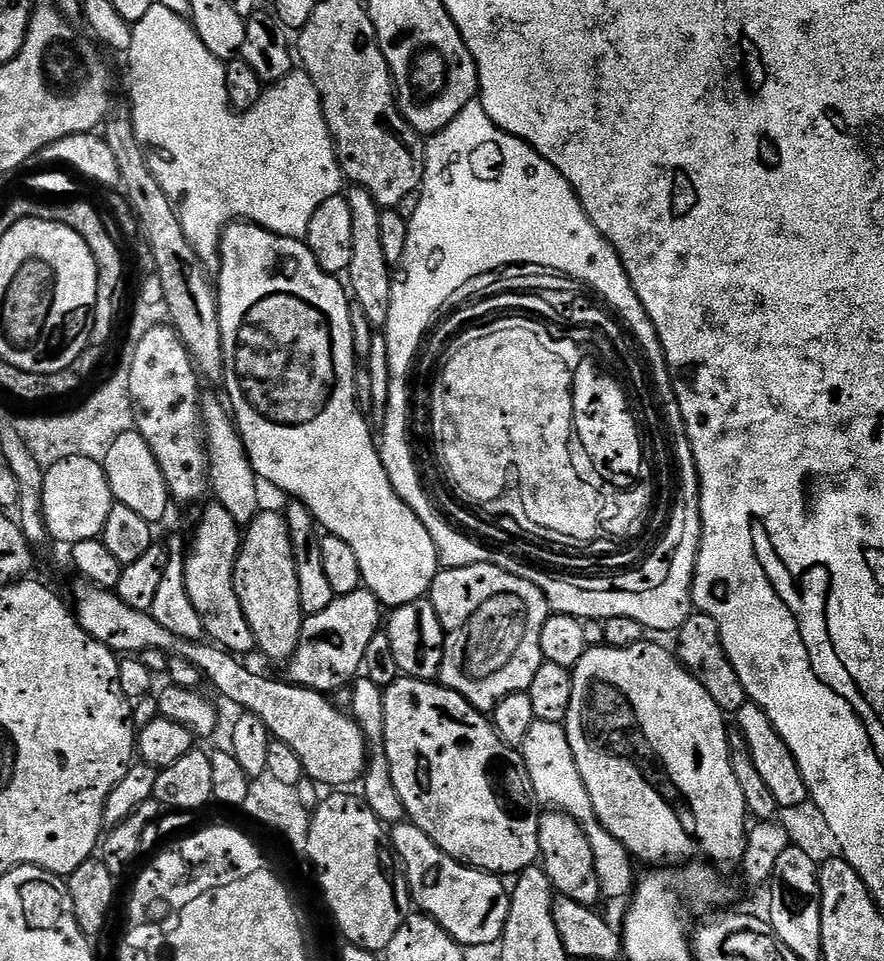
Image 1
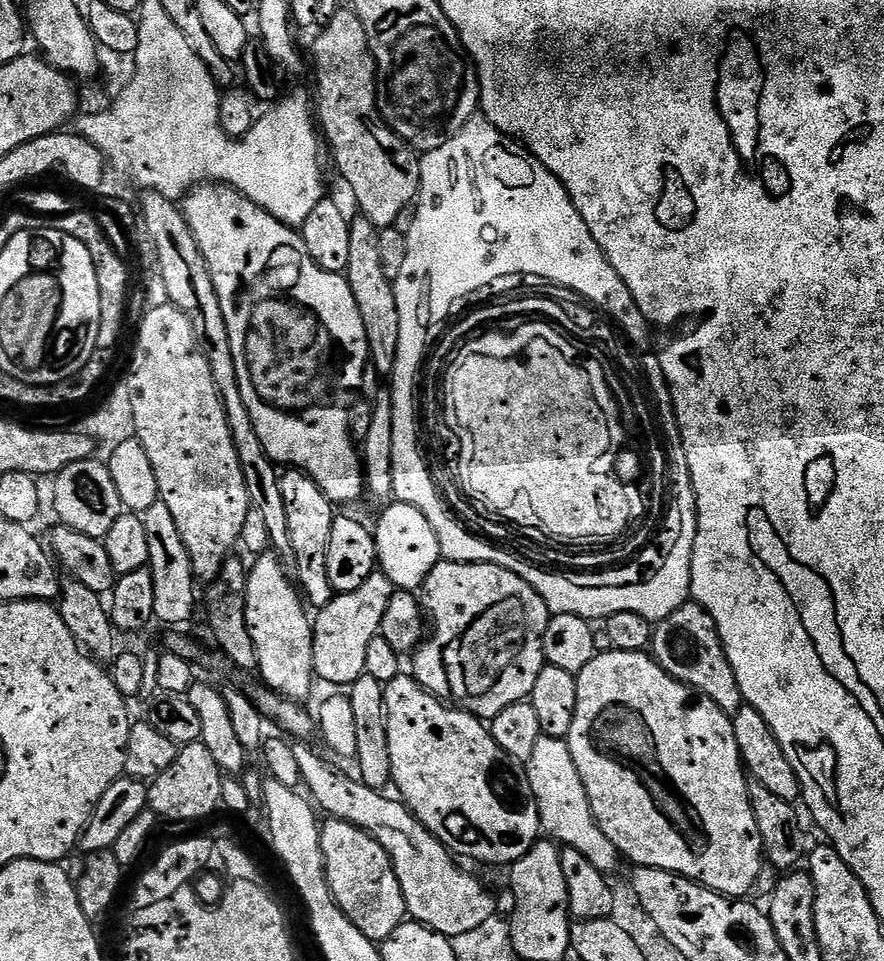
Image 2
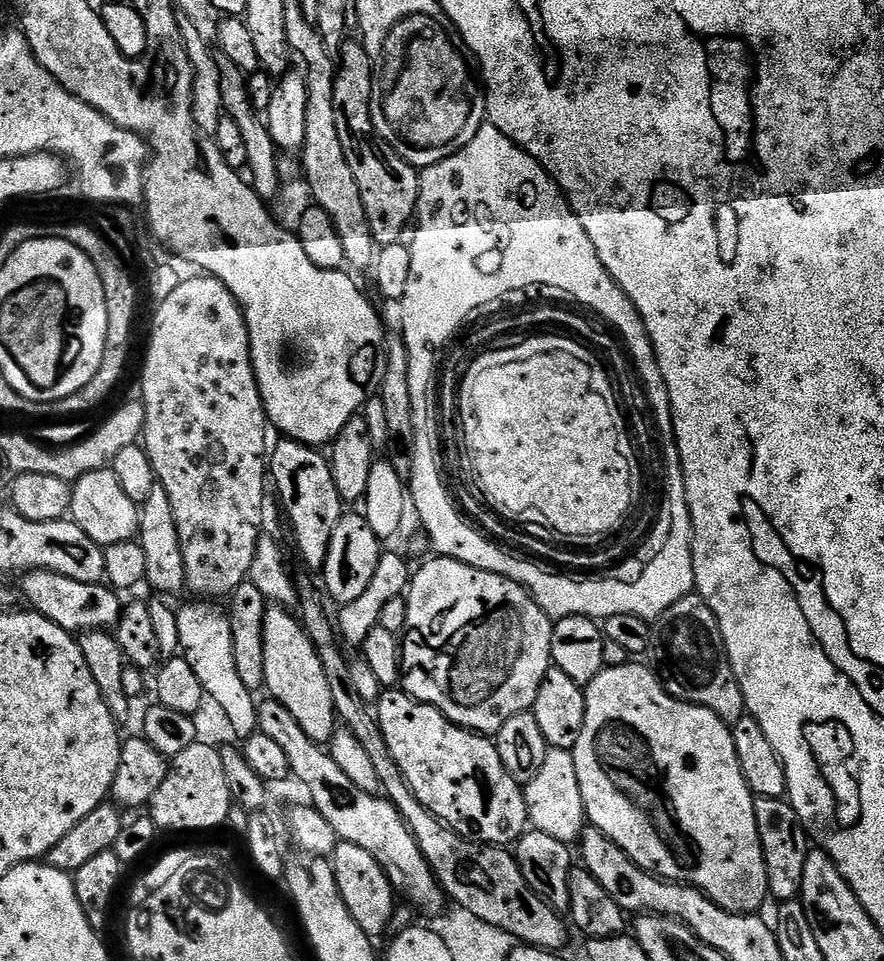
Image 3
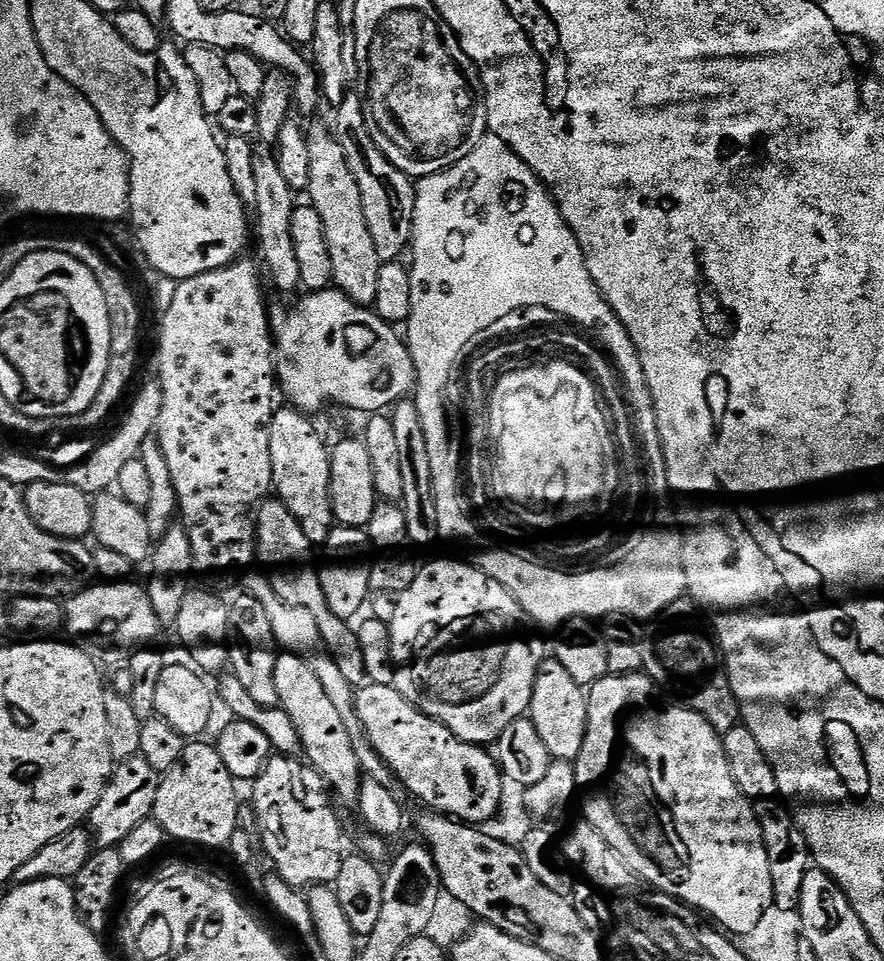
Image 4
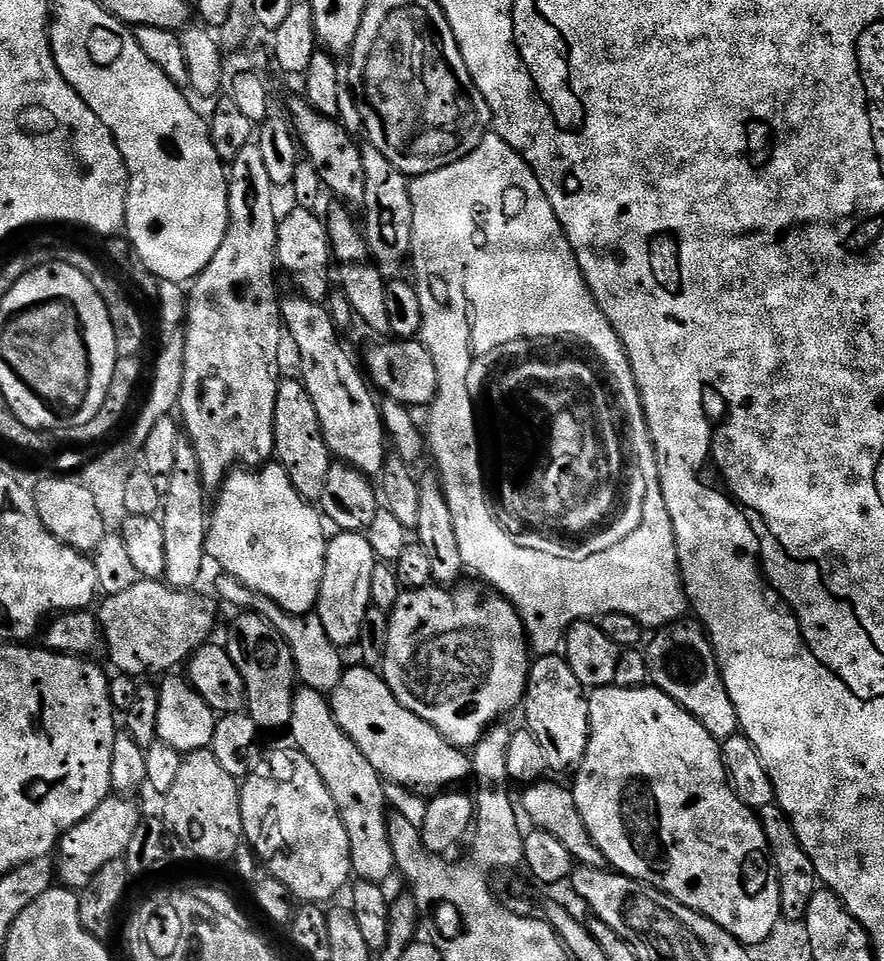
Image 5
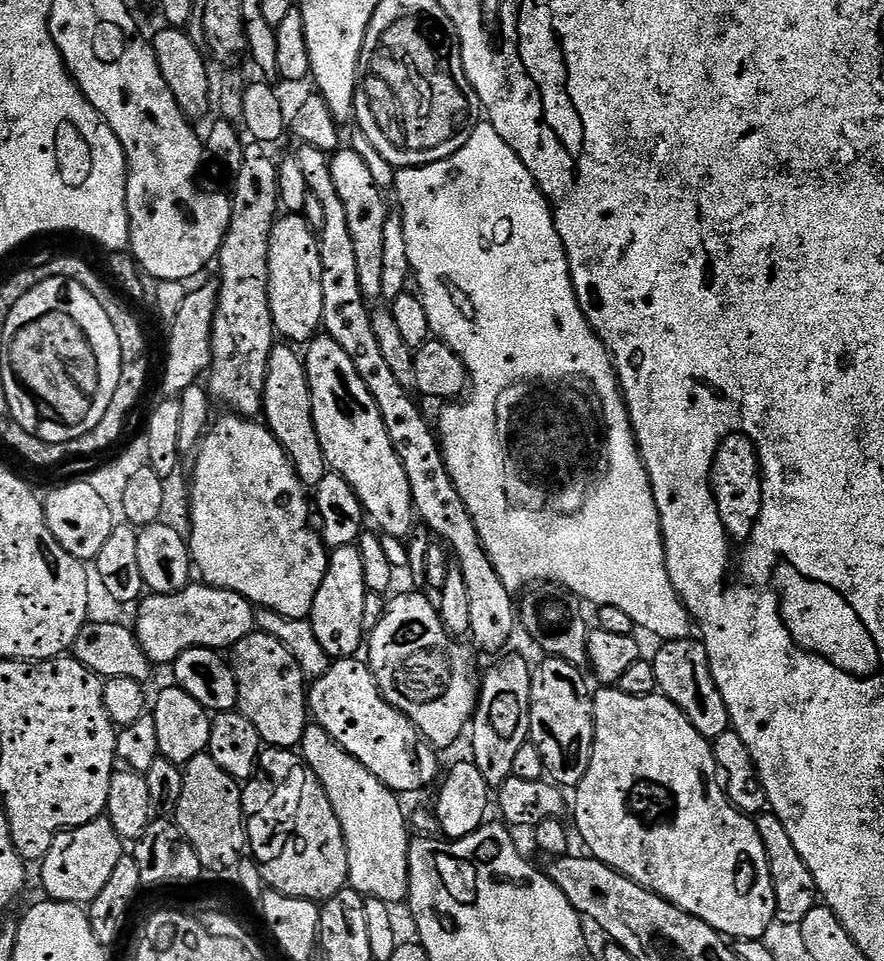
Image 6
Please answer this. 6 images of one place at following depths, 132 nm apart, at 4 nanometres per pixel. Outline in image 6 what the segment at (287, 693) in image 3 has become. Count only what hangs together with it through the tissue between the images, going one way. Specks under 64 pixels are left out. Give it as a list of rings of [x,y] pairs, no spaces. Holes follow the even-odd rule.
[[[315,722],[309,723],[308,729],[302,734],[298,752],[313,776],[318,778],[326,798],[330,798],[330,806],[338,818],[338,826],[342,826],[348,855],[350,887],[367,899],[381,900],[389,906],[403,905],[408,899],[410,825],[406,819],[406,809],[400,805],[401,797],[391,792],[381,780],[374,778],[374,774],[370,774],[370,770],[366,770],[366,766],[362,766],[358,758],[354,758],[338,742],[334,742],[334,738],[330,738],[330,734],[326,734],[326,730]]]

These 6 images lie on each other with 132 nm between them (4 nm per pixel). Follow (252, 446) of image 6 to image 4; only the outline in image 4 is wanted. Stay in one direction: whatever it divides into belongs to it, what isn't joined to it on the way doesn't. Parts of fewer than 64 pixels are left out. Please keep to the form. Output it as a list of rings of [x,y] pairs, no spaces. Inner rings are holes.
[[[268,498],[259,505],[258,511],[255,513],[256,518],[256,551],[259,559],[265,560],[268,564],[280,568],[276,572],[276,577],[272,580],[272,588],[281,596],[279,599],[288,606],[299,606],[310,610],[310,614],[314,614],[314,622],[318,622],[318,630],[320,637],[324,643],[325,649],[334,658],[334,666],[338,666],[338,670],[346,678],[346,682],[350,682],[352,687],[359,690],[369,683],[366,674],[366,661],[362,658],[362,645],[358,642],[358,634],[356,628],[351,623],[342,618],[338,618],[338,614],[334,614],[334,610],[330,610],[330,602],[326,602],[326,594],[322,594],[322,582],[320,581],[319,571],[312,568],[284,568],[287,564],[304,564],[311,558],[314,552],[313,544],[308,541],[306,534],[302,530],[300,520],[294,518],[294,514],[290,514],[288,509],[279,498]]]

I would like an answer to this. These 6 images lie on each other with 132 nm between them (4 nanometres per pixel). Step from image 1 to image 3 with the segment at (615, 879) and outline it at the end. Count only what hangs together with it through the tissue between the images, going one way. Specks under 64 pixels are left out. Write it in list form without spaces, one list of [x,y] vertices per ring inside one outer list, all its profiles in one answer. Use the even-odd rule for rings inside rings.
[[[560,748],[549,749],[538,774],[529,784],[523,785],[524,797],[528,803],[528,819],[531,827],[542,834],[550,834],[550,838],[558,838],[558,842],[572,846],[579,841],[586,827],[584,803],[582,802],[582,786],[578,786],[578,770],[574,770],[574,758],[571,752]]]

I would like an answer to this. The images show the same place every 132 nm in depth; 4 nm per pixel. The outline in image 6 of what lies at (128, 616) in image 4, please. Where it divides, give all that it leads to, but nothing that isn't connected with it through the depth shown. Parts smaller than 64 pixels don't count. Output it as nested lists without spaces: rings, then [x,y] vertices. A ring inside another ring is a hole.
[[[203,582],[189,583],[187,588],[168,596],[145,595],[139,608],[134,631],[142,650],[156,666],[171,665],[191,648],[231,649],[256,628],[257,609],[249,600],[242,598],[242,594]]]

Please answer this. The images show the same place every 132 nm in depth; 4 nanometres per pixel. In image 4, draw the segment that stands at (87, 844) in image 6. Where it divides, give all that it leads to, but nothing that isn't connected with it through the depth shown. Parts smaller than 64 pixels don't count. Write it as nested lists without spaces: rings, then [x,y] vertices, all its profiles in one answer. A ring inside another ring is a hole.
[[[135,756],[129,760],[119,761],[112,769],[112,777],[108,780],[100,801],[88,815],[86,824],[92,834],[96,848],[114,848],[119,846],[122,838],[138,826],[138,822],[149,819],[154,810],[154,798],[158,798],[158,786],[161,773],[150,766],[143,756]]]

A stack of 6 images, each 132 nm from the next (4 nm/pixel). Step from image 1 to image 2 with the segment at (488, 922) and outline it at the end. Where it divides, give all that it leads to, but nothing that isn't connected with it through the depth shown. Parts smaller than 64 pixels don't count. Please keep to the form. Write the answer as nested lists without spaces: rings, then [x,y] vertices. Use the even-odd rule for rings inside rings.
[[[296,742],[292,744],[292,749],[294,750],[294,754],[298,761],[298,766],[302,766],[302,784],[306,789],[309,788],[312,791],[310,793],[311,799],[314,801],[315,807],[319,809],[321,813],[327,814],[331,819],[334,820],[345,820],[346,822],[350,822],[354,826],[358,826],[363,830],[363,832],[368,832],[370,835],[374,837],[377,842],[382,846],[382,850],[386,850],[392,856],[392,865],[394,866],[394,870],[398,874],[398,882],[402,886],[402,894],[406,898],[406,906],[408,907],[408,916],[411,917],[413,921],[417,924],[424,924],[428,928],[433,928],[435,932],[441,932],[443,936],[447,936],[449,938],[453,938],[460,934],[467,934],[472,930],[475,930],[482,923],[486,922],[487,919],[490,919],[492,916],[497,915],[498,909],[496,909],[496,904],[492,901],[492,896],[487,892],[486,889],[483,888],[482,885],[479,884],[478,881],[475,880],[474,877],[471,876],[468,872],[463,872],[462,869],[459,868],[458,865],[455,864],[457,861],[454,859],[453,853],[449,852],[447,848],[445,848],[444,844],[440,839],[437,838],[434,834],[430,834],[430,830],[426,830],[422,825],[418,822],[418,818],[416,815],[408,809],[408,805],[401,802],[399,799],[393,798],[391,800],[390,797],[384,796],[383,791],[371,788],[370,786],[366,786],[359,780],[355,775],[347,776],[346,773],[343,772],[340,768],[335,768],[334,765],[331,764],[333,761],[329,759],[327,755],[319,756],[318,753],[315,752],[314,749],[311,748],[311,743],[308,742]]]

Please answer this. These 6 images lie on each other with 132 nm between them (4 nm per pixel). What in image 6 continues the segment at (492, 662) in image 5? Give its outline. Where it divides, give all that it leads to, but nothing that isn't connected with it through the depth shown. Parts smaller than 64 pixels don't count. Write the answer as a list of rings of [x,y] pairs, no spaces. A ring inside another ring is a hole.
[[[409,591],[405,596],[393,595],[393,600],[387,601],[382,622],[378,622],[378,626],[367,637],[366,663],[371,668],[385,700],[408,717],[433,748],[443,750],[450,747],[463,732],[465,735],[473,716],[476,715],[481,682],[478,672],[476,676],[477,653],[467,643],[464,645],[464,642],[457,642],[444,629],[437,605],[433,601],[431,604],[419,591]]]

